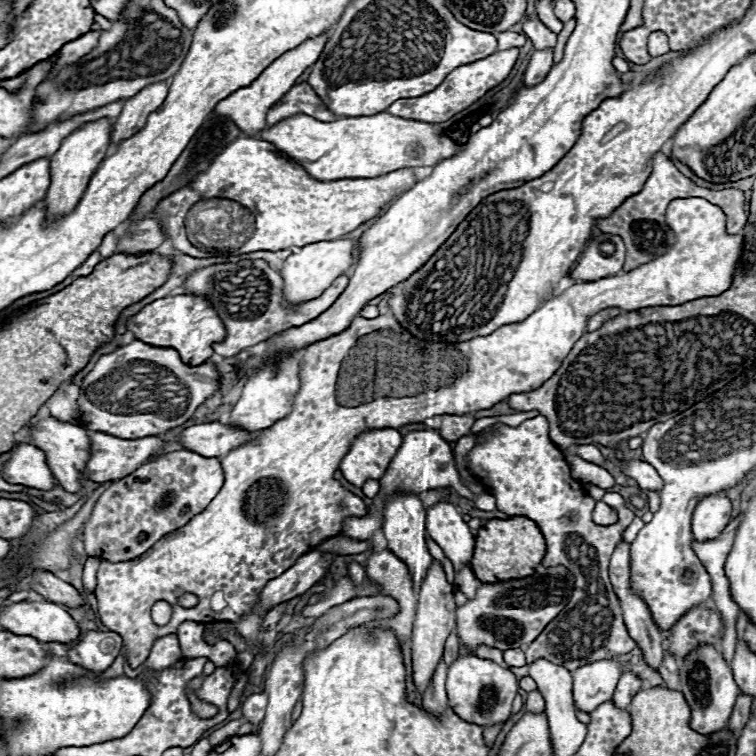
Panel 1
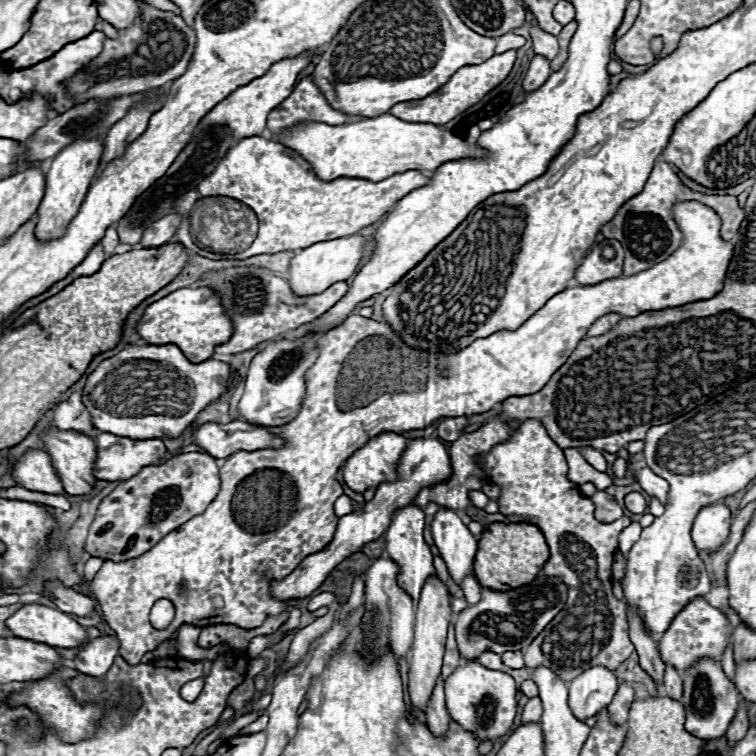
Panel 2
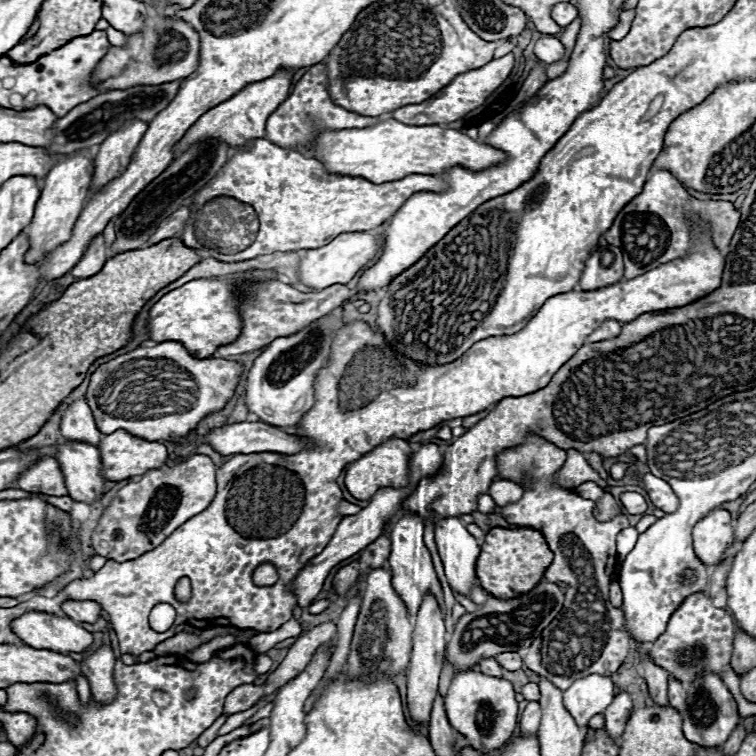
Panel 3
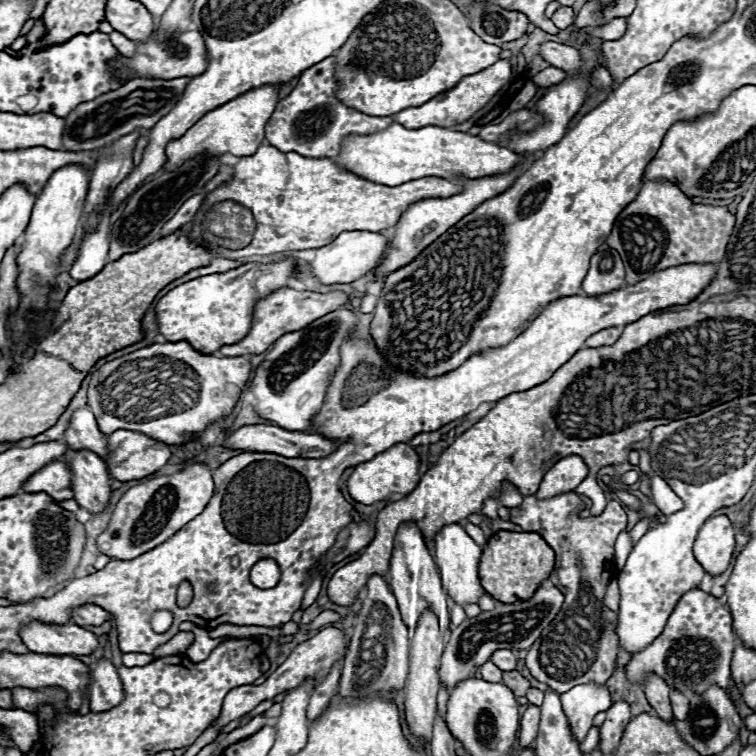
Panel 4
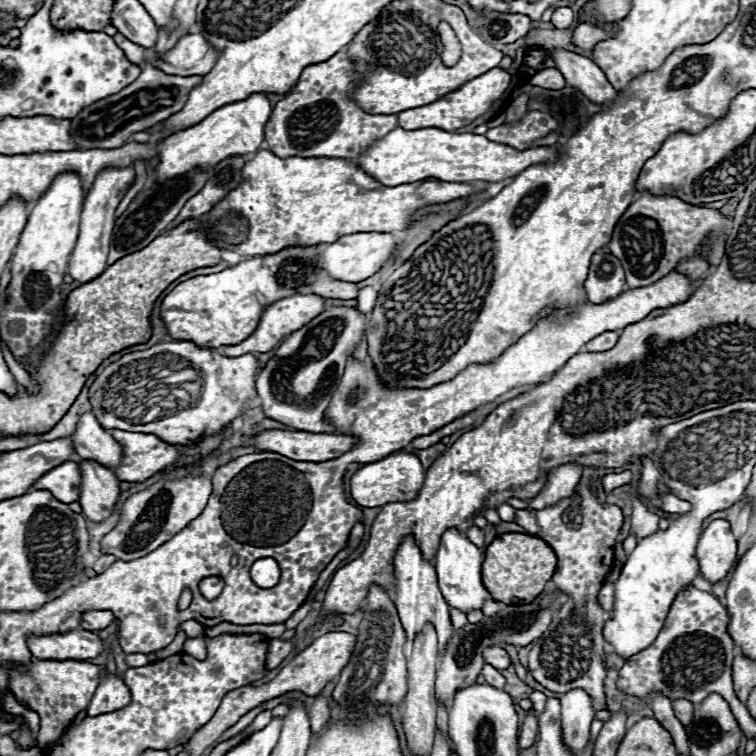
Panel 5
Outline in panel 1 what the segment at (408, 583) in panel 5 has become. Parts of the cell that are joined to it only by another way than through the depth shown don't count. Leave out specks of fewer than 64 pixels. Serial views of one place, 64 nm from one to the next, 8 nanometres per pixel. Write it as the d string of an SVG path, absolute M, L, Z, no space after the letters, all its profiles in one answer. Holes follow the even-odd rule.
M396 494L392 496L388 502L386 502L386 508L384 508L384 536L388 540L388 550L398 556L406 566L408 566L408 572L412 576L412 588L414 588L414 594L418 594L420 590L420 584L428 572L428 568L432 566L434 558L430 556L428 552L428 546L426 546L426 528L424 528L424 520L426 520L426 510L422 508L422 502L416 494Z

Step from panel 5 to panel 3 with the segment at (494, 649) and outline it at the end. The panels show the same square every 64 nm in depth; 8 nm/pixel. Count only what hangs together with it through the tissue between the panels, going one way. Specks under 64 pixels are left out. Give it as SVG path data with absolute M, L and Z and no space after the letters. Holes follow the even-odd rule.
M502 652L502 654L496 654L496 660L498 660L498 664L504 670L520 670L522 668L522 660L520 660L518 652Z

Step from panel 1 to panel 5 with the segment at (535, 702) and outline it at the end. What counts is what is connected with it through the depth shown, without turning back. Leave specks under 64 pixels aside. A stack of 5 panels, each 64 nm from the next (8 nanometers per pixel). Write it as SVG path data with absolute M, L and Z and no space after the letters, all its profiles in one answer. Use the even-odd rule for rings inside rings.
M528 714L520 730L520 740L518 740L520 748L530 748L536 742L536 734L538 734L538 722L532 714Z

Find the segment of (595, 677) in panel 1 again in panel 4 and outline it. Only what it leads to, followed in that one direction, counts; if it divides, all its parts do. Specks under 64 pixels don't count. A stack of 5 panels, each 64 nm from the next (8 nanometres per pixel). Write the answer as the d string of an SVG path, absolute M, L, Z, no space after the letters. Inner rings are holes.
M582 684L582 686L574 686L572 690L564 692L560 696L562 700L562 708L568 720L568 726L572 730L572 736L582 742L588 734L588 730L592 728L592 718L598 712L604 712L612 706L610 702L610 694L608 688L602 686L590 686L590 684Z

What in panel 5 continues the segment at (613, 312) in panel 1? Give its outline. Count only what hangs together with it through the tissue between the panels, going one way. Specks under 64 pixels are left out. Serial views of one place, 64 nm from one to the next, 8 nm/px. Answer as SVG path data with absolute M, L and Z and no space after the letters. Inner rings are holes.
M606 332L606 334L600 334L600 336L592 338L584 346L584 350L586 352L604 352L604 350L610 350L616 344L616 340L618 340L618 334L616 332Z

